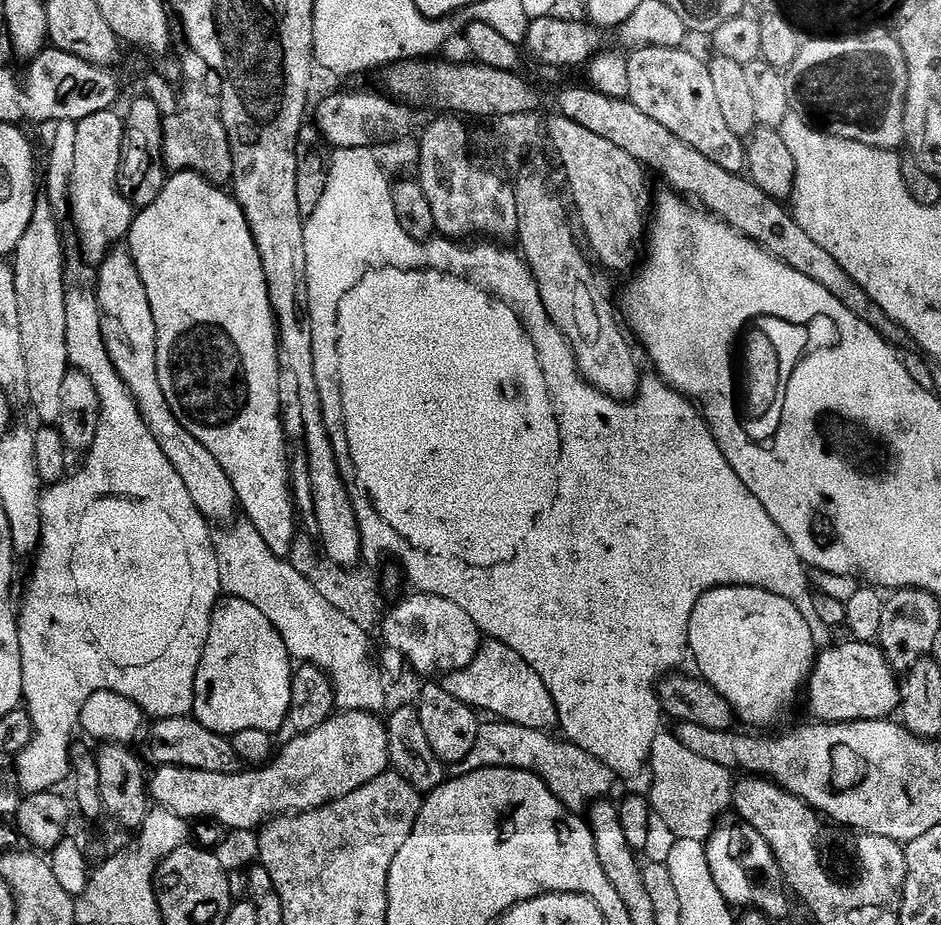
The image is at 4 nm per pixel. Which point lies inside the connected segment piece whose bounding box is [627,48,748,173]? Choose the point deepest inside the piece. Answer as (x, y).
(671, 85)

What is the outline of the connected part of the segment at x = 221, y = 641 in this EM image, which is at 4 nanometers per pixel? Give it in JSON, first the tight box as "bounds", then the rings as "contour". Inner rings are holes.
{"bounds":[194,598,294,737],"contour":[[[228,598],[219,605],[212,633],[208,636],[208,645],[204,652],[204,663],[201,665],[201,680],[194,709],[195,719],[205,724],[212,732],[233,737],[242,730],[262,730],[273,734],[290,720],[292,710],[292,677],[294,661],[288,651],[282,634],[272,624],[270,618],[258,610],[258,606],[250,606],[250,602]]]}

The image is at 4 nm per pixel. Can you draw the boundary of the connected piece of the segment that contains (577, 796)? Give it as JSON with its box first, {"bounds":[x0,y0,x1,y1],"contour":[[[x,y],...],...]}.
{"bounds":[466,722,617,810],"contour":[[[507,722],[488,723],[481,727],[480,738],[466,761],[469,772],[476,772],[480,768],[517,768],[523,772],[533,772],[548,783],[548,787],[566,807],[573,810],[580,810],[588,792],[596,796],[592,798],[604,798],[610,794],[608,792],[613,788],[614,782],[617,783],[615,772],[567,739],[555,740],[552,734],[538,728]]]}

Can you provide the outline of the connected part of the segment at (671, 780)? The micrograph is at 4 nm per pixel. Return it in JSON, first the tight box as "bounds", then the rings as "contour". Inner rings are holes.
{"bounds":[650,734,733,842],"contour":[[[661,734],[654,742],[650,772],[656,775],[655,811],[664,816],[670,830],[681,841],[706,842],[716,831],[719,816],[733,807],[733,773],[682,746],[675,734]]]}

